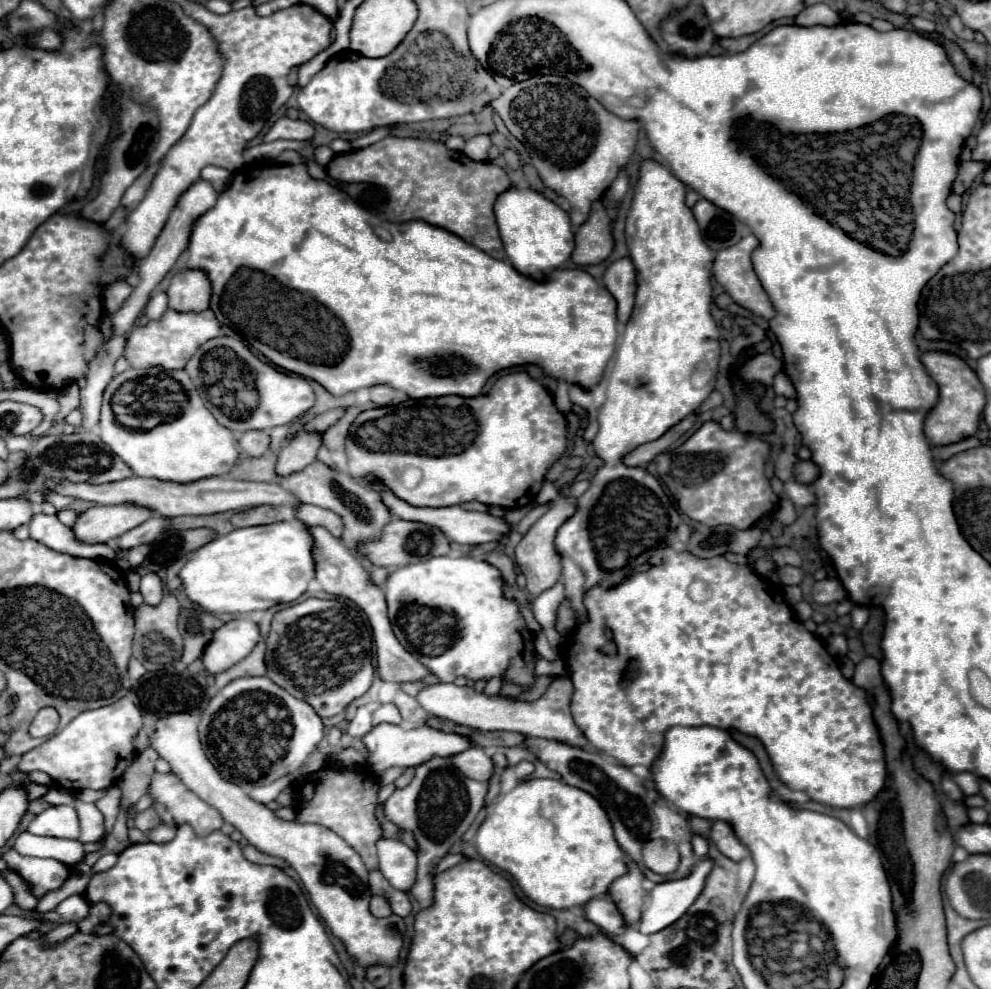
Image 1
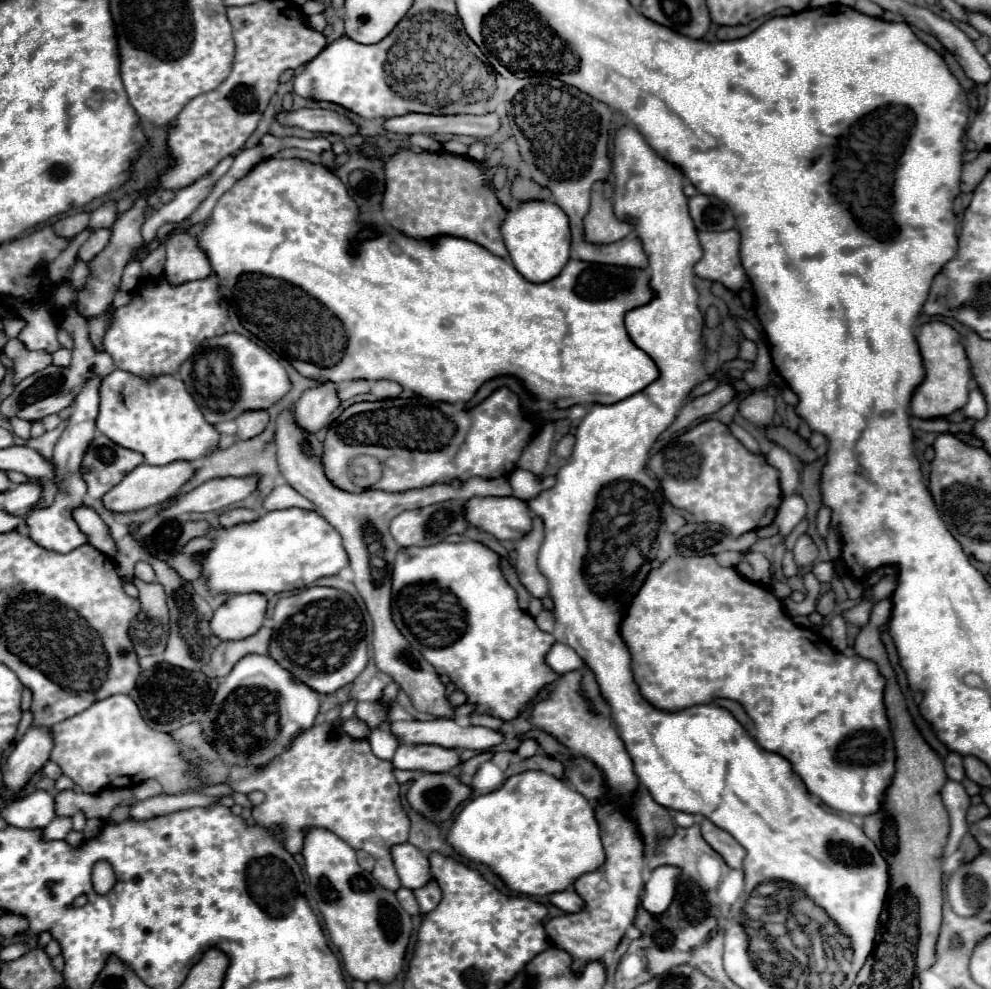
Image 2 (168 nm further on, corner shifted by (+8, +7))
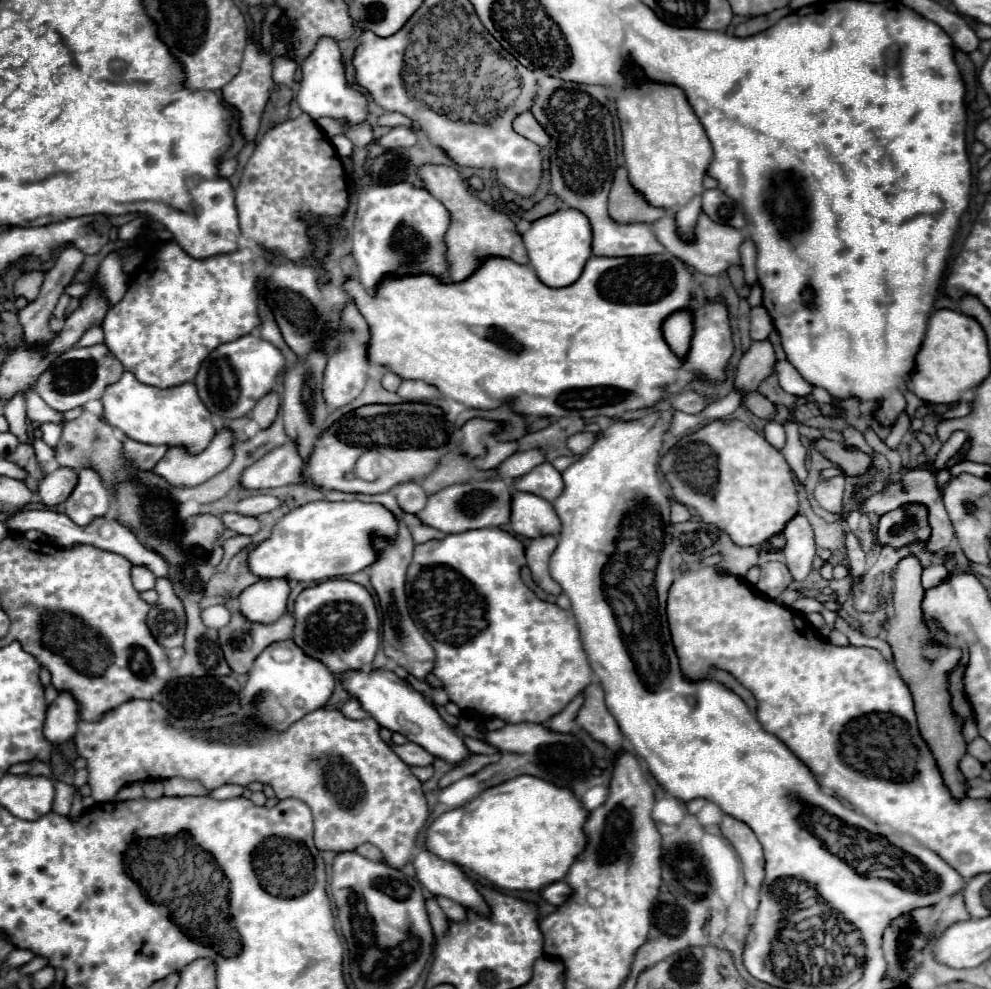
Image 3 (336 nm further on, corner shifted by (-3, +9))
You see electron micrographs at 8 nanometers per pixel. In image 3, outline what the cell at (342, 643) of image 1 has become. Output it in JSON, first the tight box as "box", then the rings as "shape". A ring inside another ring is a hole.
{"box":[294,579,380,673],"shape":[[[328,579],[304,589],[294,603],[294,643],[308,655],[322,661],[332,673],[364,669],[374,661],[380,646],[380,626],[372,595],[358,583]]]}

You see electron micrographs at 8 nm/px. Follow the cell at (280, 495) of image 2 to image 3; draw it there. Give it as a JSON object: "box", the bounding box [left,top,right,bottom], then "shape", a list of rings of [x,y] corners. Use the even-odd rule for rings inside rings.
{"box":[236,495,282,517],"shape":[[[256,495],[256,497],[248,497],[248,499],[242,499],[236,507],[236,513],[240,515],[252,515],[252,517],[258,517],[260,513],[266,513],[266,511],[272,511],[276,507],[282,505],[282,499],[274,497],[274,495]]]}

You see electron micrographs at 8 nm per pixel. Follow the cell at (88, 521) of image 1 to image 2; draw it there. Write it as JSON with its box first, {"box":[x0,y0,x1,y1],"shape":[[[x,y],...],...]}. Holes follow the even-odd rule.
{"box":[103,461,195,513],"shape":[[[189,461],[169,463],[169,465],[163,465],[163,467],[143,463],[143,465],[135,467],[131,473],[127,473],[125,479],[119,485],[115,485],[111,491],[107,491],[107,495],[103,495],[103,503],[109,511],[119,511],[119,513],[145,509],[145,507],[163,503],[169,497],[173,497],[193,475],[195,475],[195,469]]]}

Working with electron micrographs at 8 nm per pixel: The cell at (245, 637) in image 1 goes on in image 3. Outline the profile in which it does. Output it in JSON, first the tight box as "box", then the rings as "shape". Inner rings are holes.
{"box":[238,579,290,625],"shape":[[[260,579],[238,595],[238,611],[248,621],[258,621],[264,625],[274,623],[286,613],[288,593],[290,589],[286,579]]]}

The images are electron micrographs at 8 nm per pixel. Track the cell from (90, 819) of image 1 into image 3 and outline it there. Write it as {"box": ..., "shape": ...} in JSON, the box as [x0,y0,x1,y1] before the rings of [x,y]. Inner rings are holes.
{"box":[52,781,76,815],"shape":[[[56,781],[54,787],[56,787],[56,797],[54,797],[54,807],[52,807],[52,811],[56,811],[58,815],[68,815],[76,789],[74,789],[72,785],[62,783],[62,781]]]}

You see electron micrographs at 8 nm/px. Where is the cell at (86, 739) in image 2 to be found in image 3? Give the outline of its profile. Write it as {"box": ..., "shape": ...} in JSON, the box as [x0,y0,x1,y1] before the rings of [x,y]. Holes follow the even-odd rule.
{"box":[74,699,428,869],"shape":[[[134,699],[106,711],[98,721],[78,721],[74,743],[76,753],[88,763],[88,785],[96,803],[110,803],[124,785],[146,779],[180,777],[186,781],[200,781],[208,791],[228,783],[248,785],[260,781],[274,789],[278,801],[294,797],[312,809],[314,845],[320,851],[338,853],[356,849],[362,843],[372,843],[382,851],[386,865],[394,869],[402,869],[410,861],[418,831],[428,819],[426,799],[420,789],[422,783],[392,747],[382,741],[378,733],[380,725],[372,717],[354,721],[338,709],[318,709],[284,733],[260,733],[246,729],[246,723],[252,721],[242,715],[226,715],[206,723],[174,719],[158,701]]]}

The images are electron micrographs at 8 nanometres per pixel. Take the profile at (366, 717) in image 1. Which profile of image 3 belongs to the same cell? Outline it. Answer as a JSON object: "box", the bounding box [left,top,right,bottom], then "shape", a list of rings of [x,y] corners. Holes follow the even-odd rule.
{"box":[340,699,368,719],"shape":[[[358,699],[346,701],[340,711],[342,711],[346,717],[350,717],[350,719],[366,719],[366,717],[368,717],[368,713],[362,709],[362,705],[360,705]]]}

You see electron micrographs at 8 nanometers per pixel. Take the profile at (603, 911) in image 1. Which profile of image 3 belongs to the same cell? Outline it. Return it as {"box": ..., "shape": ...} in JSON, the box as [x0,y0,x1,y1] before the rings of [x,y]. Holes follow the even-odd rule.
{"box":[542,881,572,905],"shape":[[[558,881],[558,883],[552,883],[542,889],[544,899],[552,905],[562,905],[566,901],[566,897],[570,897],[570,893],[572,893],[572,889],[570,889],[570,885],[566,885],[566,881]]]}

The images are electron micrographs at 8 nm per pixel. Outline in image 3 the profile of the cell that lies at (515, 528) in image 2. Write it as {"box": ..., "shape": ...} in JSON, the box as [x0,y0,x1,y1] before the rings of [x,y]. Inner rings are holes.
{"box":[510,491,560,539],"shape":[[[512,491],[510,493],[510,529],[512,533],[534,539],[540,535],[554,535],[560,529],[558,515],[554,513],[552,505],[532,493]]]}

